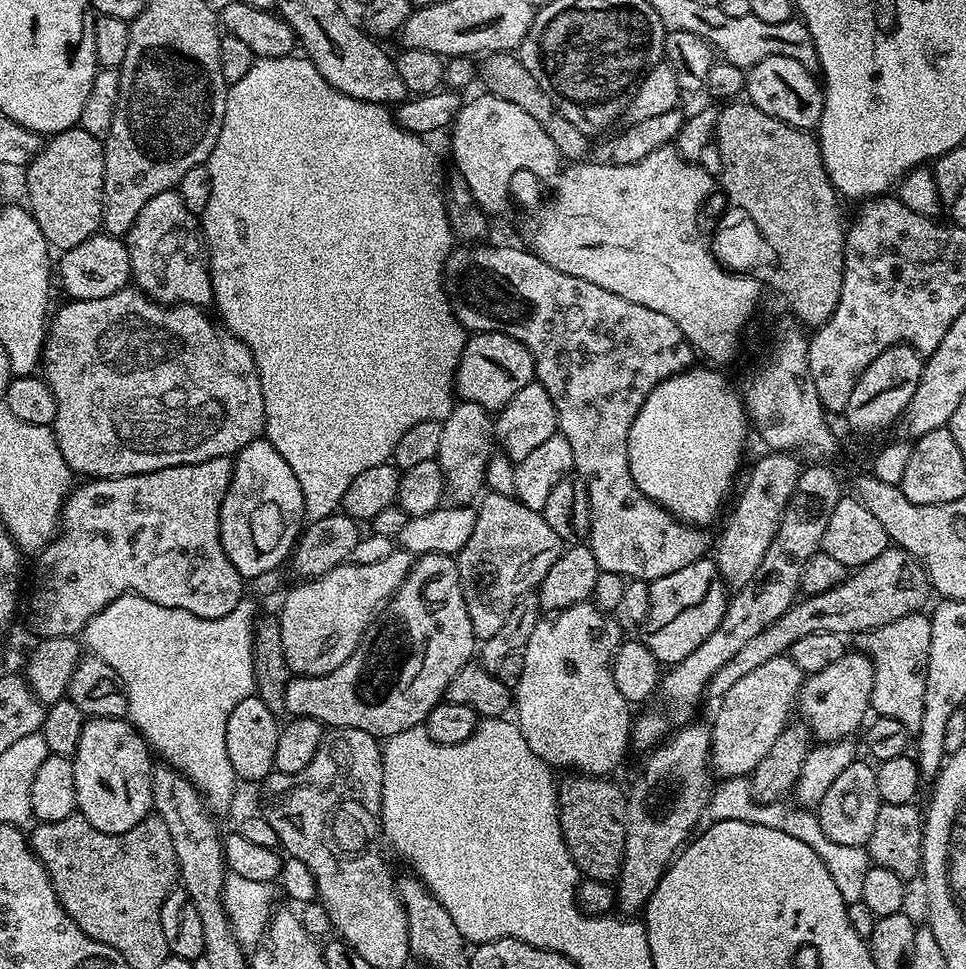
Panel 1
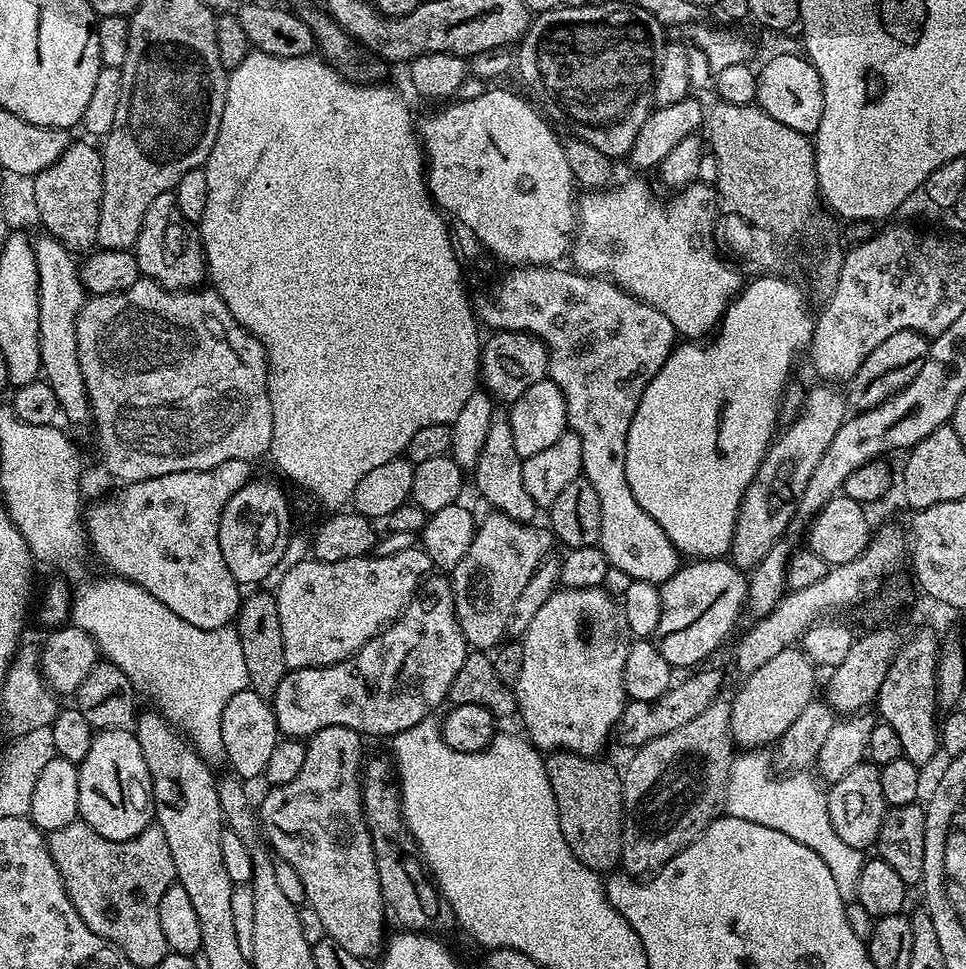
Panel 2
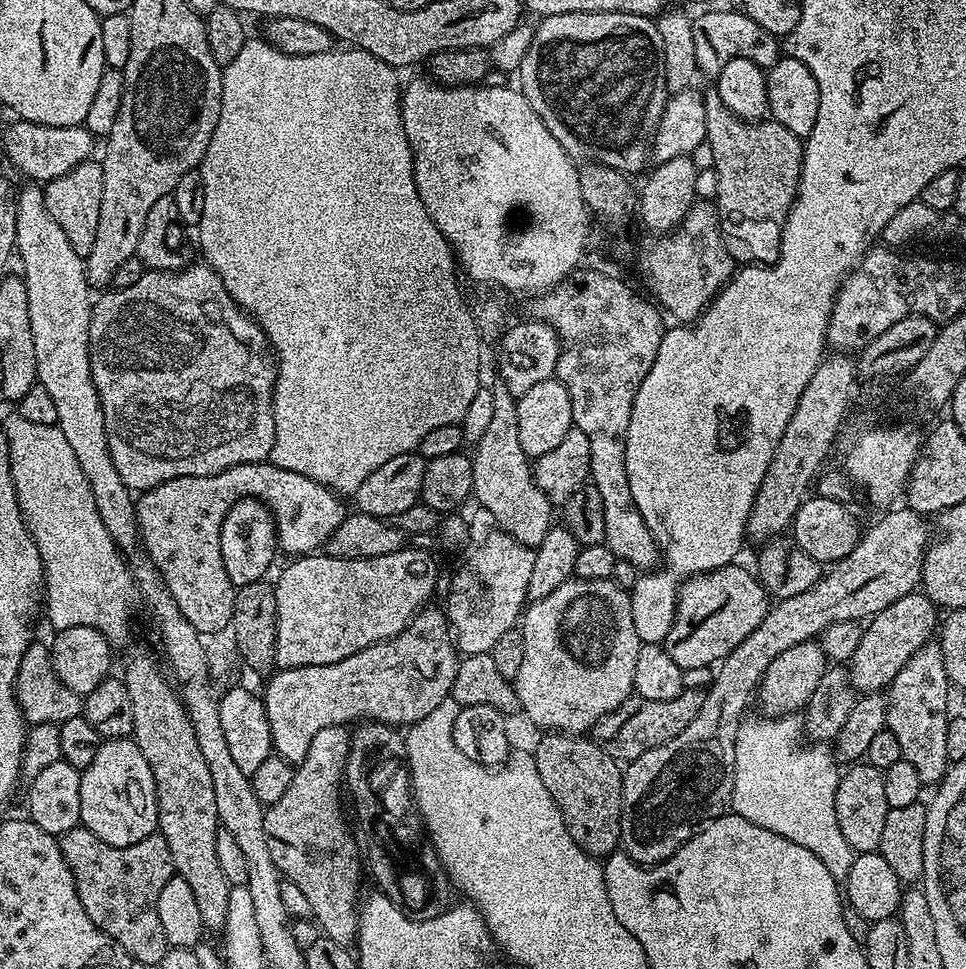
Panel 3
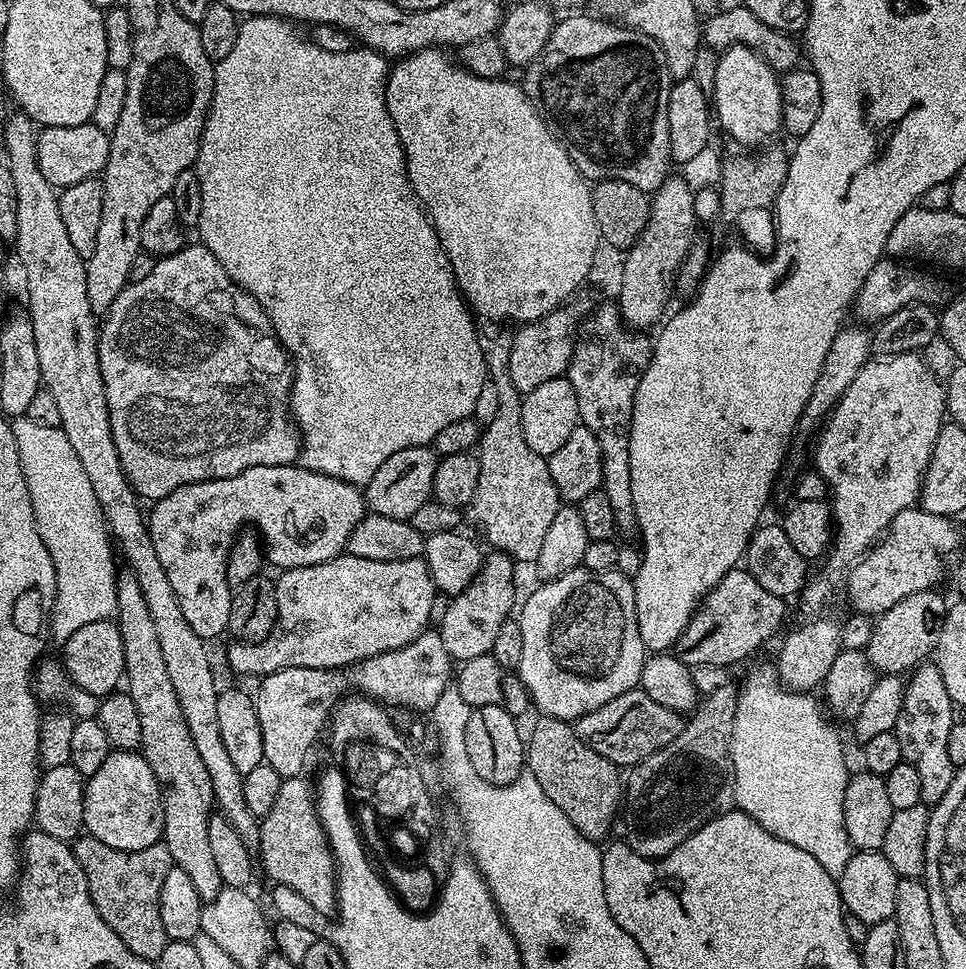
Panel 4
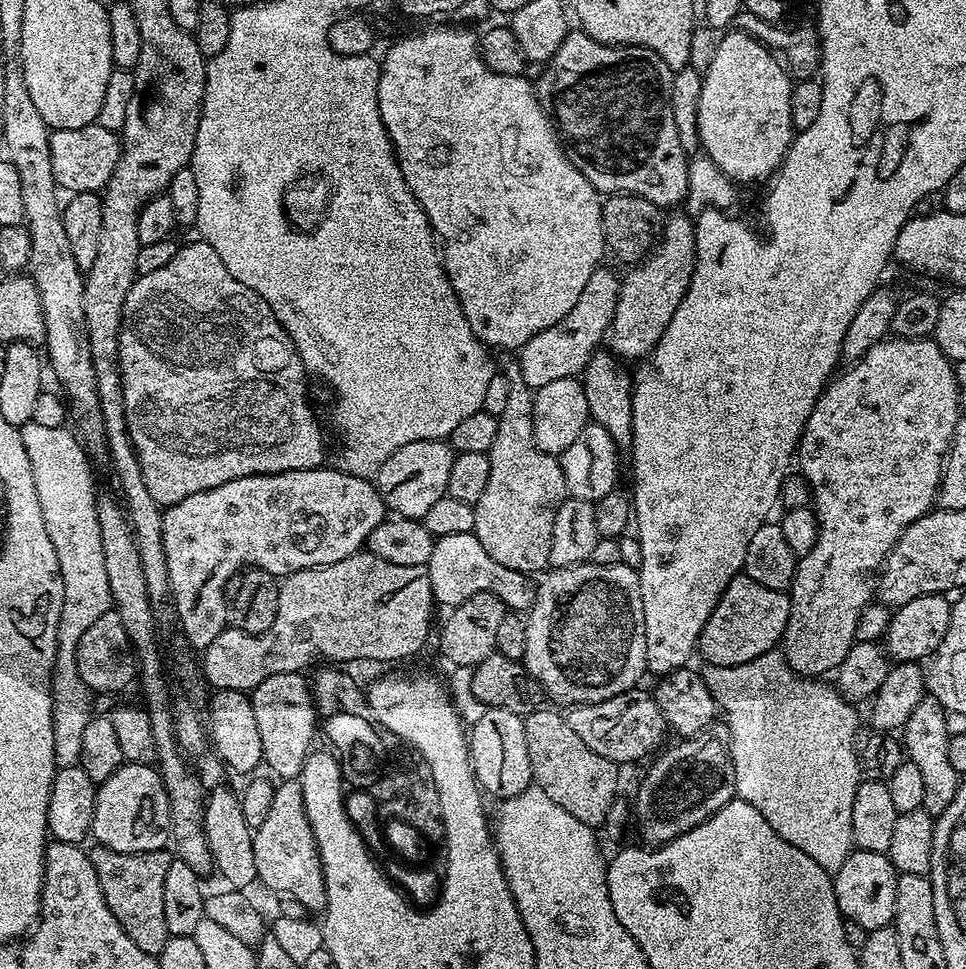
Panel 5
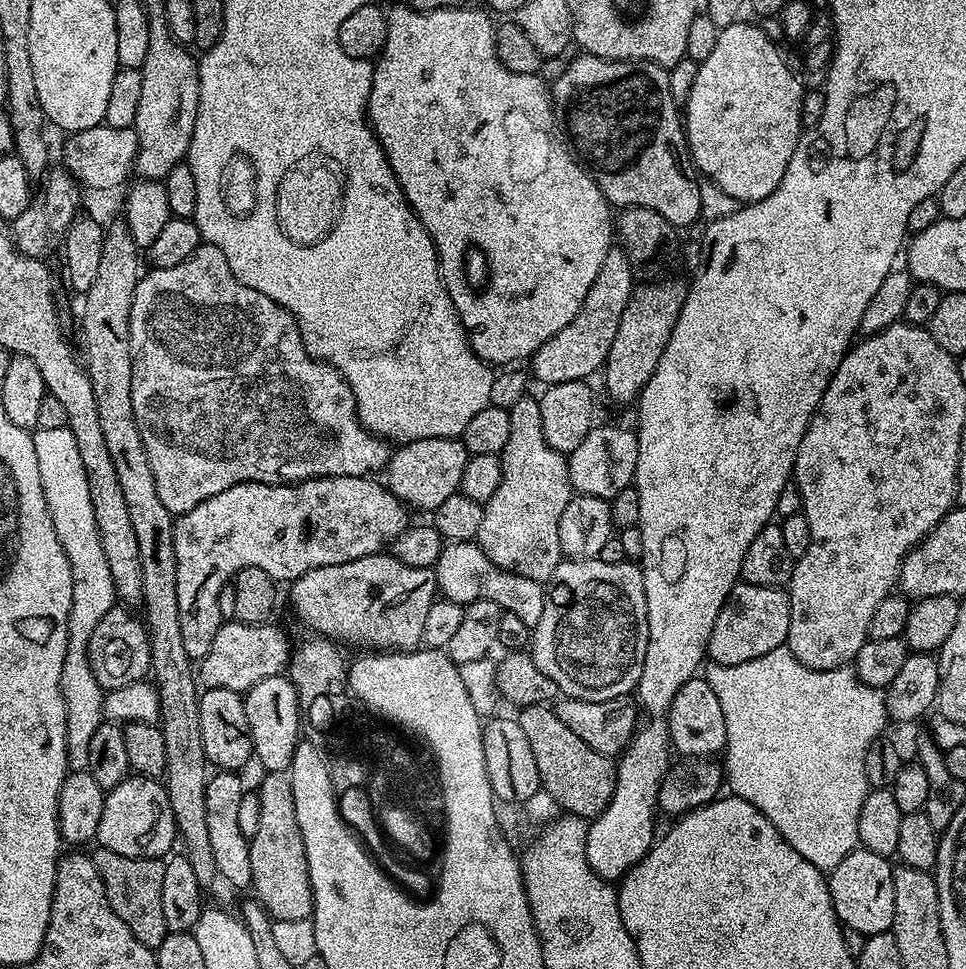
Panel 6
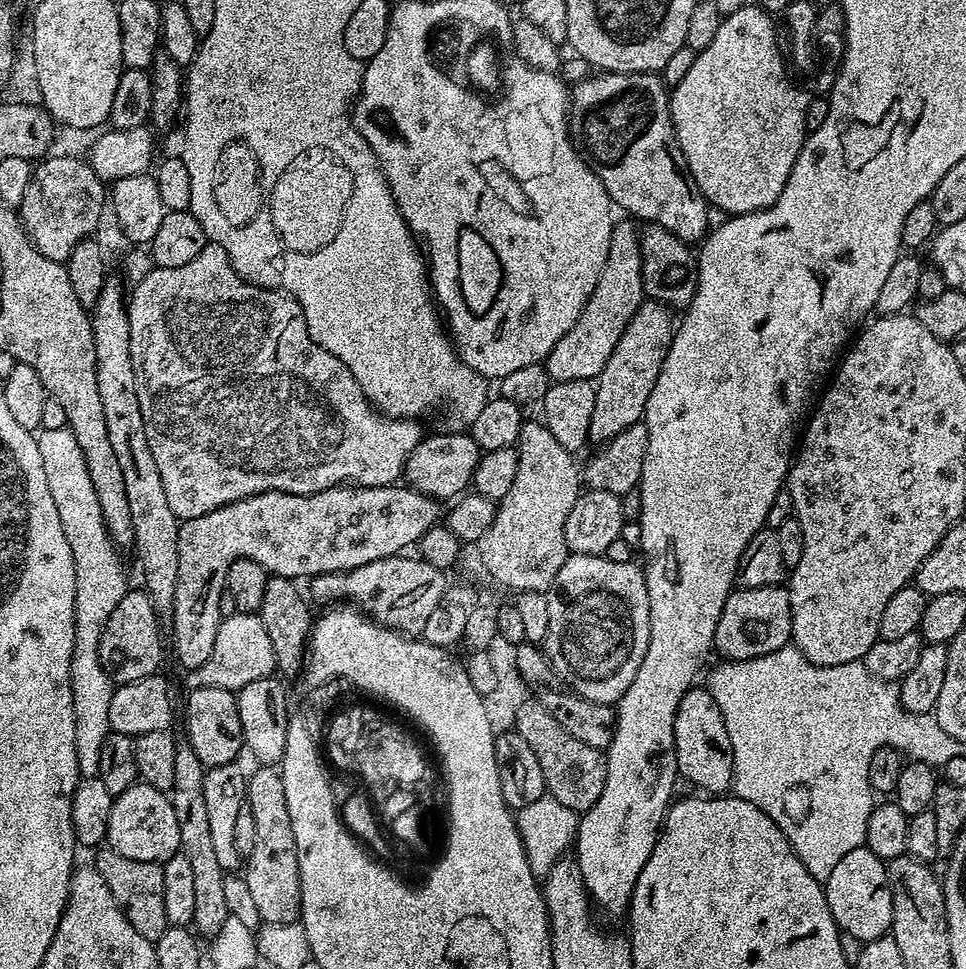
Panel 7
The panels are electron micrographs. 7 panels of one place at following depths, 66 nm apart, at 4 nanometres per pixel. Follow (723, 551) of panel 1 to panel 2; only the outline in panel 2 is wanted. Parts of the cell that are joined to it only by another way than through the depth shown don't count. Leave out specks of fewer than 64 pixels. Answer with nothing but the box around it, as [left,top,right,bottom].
[730,382,845,570]

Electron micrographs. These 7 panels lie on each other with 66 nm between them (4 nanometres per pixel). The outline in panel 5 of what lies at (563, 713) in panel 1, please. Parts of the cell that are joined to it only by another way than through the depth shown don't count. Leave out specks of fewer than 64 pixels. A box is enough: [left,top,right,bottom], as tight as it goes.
[523,563,648,706]

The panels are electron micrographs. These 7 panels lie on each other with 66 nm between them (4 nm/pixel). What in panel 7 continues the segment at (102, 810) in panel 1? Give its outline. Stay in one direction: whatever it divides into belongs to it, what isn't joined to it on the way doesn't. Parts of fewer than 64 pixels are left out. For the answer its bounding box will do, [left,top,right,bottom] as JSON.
[106,782,179,864]

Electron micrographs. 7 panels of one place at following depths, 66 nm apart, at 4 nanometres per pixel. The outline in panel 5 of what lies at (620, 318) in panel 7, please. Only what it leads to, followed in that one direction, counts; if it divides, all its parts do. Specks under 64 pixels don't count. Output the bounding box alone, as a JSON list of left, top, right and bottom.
[518,267,620,389]

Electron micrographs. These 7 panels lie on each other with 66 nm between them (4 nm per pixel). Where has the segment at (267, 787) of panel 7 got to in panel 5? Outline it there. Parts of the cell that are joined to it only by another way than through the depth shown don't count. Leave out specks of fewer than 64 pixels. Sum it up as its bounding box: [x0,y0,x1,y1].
[252,779,326,913]

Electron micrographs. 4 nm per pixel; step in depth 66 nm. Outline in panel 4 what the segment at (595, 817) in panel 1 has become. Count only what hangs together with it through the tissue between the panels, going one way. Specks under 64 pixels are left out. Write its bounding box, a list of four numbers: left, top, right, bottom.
[526,716,622,841]

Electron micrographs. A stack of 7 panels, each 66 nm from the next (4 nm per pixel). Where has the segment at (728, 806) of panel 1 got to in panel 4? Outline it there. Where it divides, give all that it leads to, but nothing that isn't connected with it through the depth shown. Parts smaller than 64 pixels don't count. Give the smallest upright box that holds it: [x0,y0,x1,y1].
[732,663,854,878]

